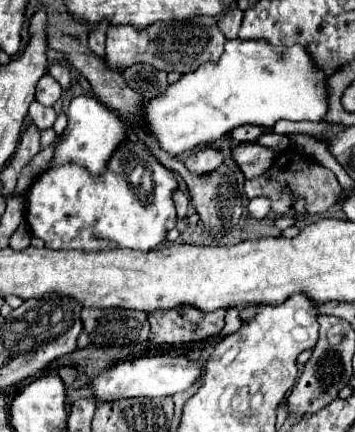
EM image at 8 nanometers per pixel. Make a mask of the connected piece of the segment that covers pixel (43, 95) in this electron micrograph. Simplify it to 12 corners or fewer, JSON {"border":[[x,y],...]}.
{"border":[[43,75],[37,83],[35,99],[53,107],[61,97],[61,85]]}

